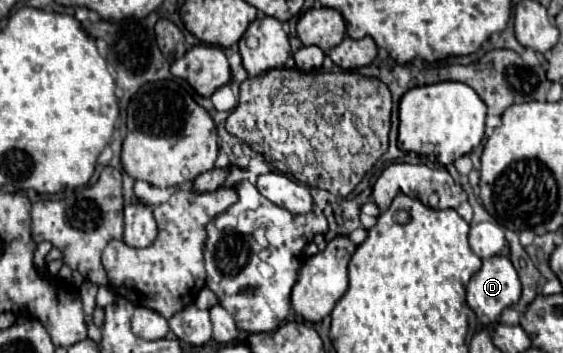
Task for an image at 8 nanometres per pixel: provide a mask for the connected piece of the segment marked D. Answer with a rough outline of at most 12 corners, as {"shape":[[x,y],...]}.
{"shape":[[506,255],[482,259],[468,305],[482,325],[520,299]]}

